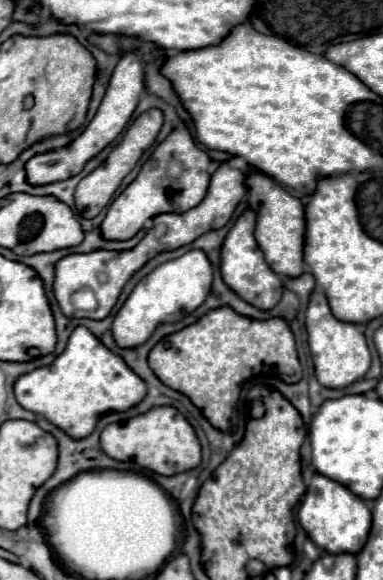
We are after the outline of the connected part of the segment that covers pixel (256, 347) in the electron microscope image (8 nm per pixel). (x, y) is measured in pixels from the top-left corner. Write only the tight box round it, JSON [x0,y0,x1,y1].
[148,306,302,432]

